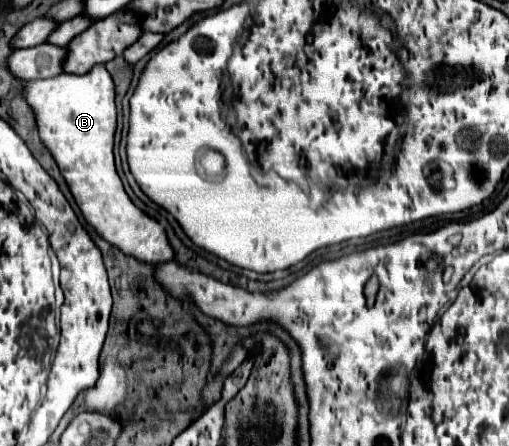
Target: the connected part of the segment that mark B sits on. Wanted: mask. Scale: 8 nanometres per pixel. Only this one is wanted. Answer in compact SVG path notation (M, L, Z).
M99 64L85 74L59 74L55 78L31 80L25 84L25 98L35 112L39 136L53 152L85 220L109 244L129 256L153 264L173 260L173 248L165 228L131 202L117 174L113 156L117 130L115 84L107 68Z

